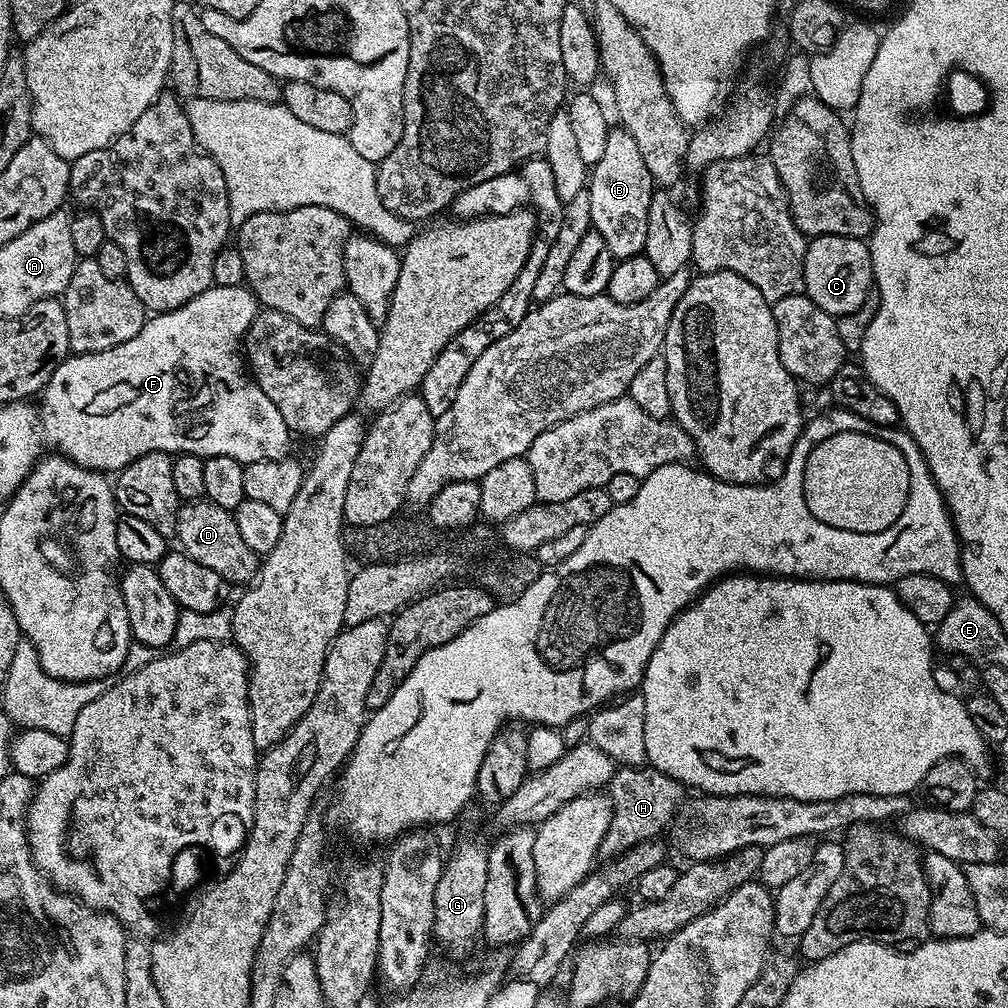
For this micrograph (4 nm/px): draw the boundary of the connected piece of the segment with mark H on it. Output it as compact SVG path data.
M651 766L617 767L612 781L606 785L606 792L612 802L612 817L600 843L600 856L604 858L620 856L636 844L657 839L660 831L664 827L665 831L673 823L678 809L686 800L683 784Z

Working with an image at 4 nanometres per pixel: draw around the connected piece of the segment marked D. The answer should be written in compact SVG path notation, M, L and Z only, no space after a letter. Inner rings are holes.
M207 498L190 500L179 505L176 514L176 535L180 540L179 547L194 562L202 562L214 574L221 576L229 585L247 585L256 579L256 571L260 568L261 557L256 555L242 538L238 530L238 522L233 513L227 512L222 506L214 506Z

